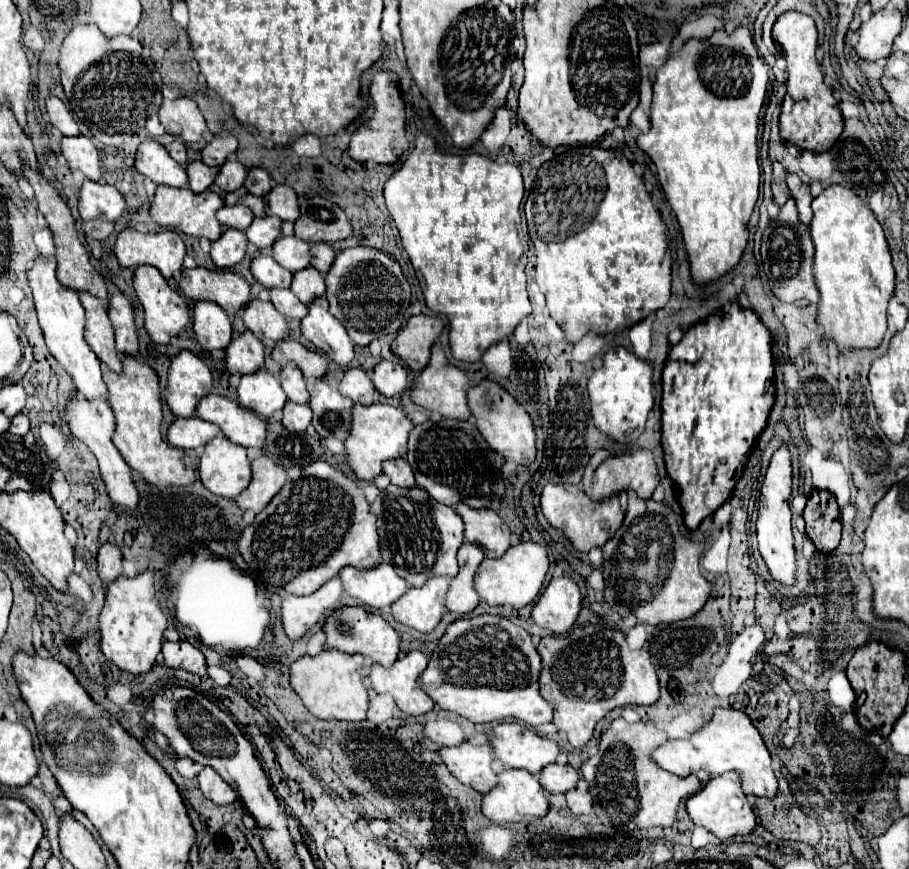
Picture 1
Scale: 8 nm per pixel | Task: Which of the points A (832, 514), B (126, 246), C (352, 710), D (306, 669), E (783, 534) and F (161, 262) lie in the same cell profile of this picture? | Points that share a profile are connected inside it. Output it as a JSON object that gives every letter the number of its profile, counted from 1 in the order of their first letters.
{"A":1,"B":2,"C":3,"D":3,"E":4,"F":2}

